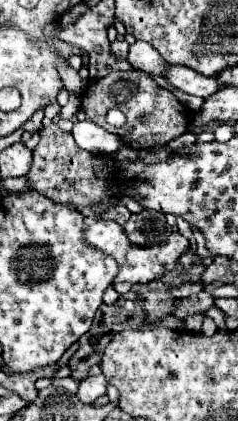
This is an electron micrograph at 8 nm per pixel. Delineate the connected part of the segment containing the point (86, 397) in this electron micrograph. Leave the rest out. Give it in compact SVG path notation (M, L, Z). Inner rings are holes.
M98 373L98 375L94 375L94 377L86 377L80 385L78 385L78 399L82 401L82 403L94 403L94 399L96 397L100 397L100 395L104 395L106 393L106 385L108 385L108 381L106 381L106 377L102 375L102 373Z

